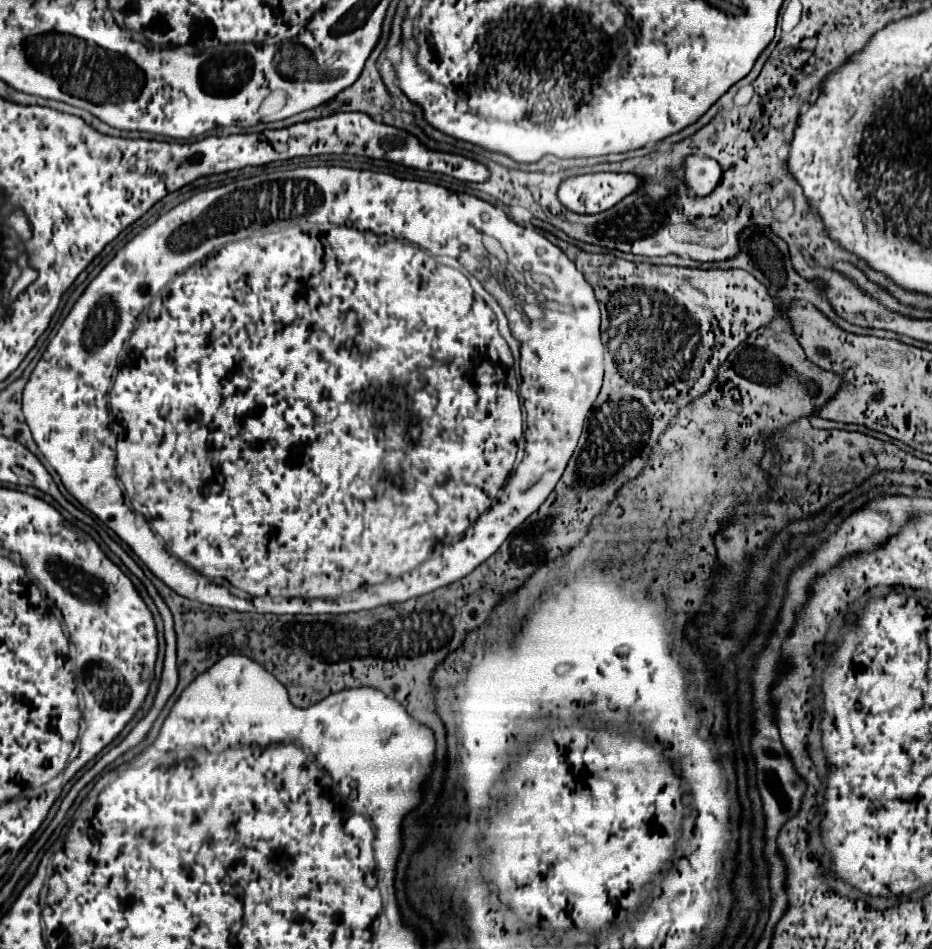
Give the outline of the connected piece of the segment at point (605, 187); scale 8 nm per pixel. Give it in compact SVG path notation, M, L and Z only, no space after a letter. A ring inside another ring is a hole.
M586 173L560 183L560 203L580 215L592 215L614 207L624 195L632 193L640 179L632 173Z

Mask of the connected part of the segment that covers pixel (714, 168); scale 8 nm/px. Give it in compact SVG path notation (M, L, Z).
M690 157L684 167L684 177L688 179L688 187L696 191L696 195L708 195L720 181L720 165L712 159Z

